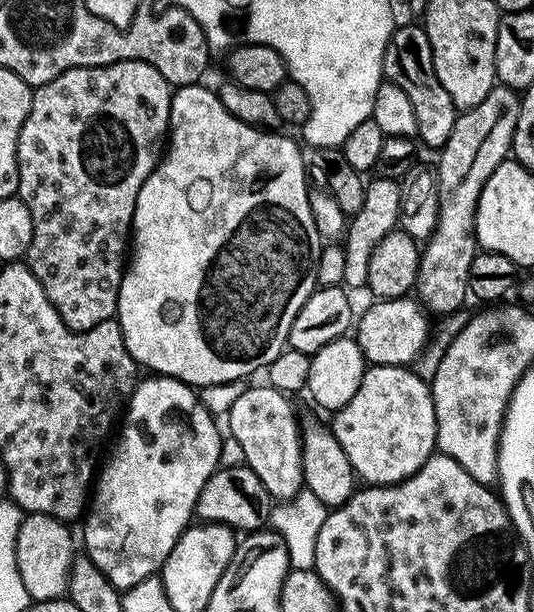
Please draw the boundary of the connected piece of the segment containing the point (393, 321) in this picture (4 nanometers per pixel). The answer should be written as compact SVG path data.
M410 296L378 300L373 304L375 306L368 307L363 314L361 311L356 322L356 341L362 355L367 363L376 366L409 367L410 361L426 346L426 337L430 334L427 313Z

